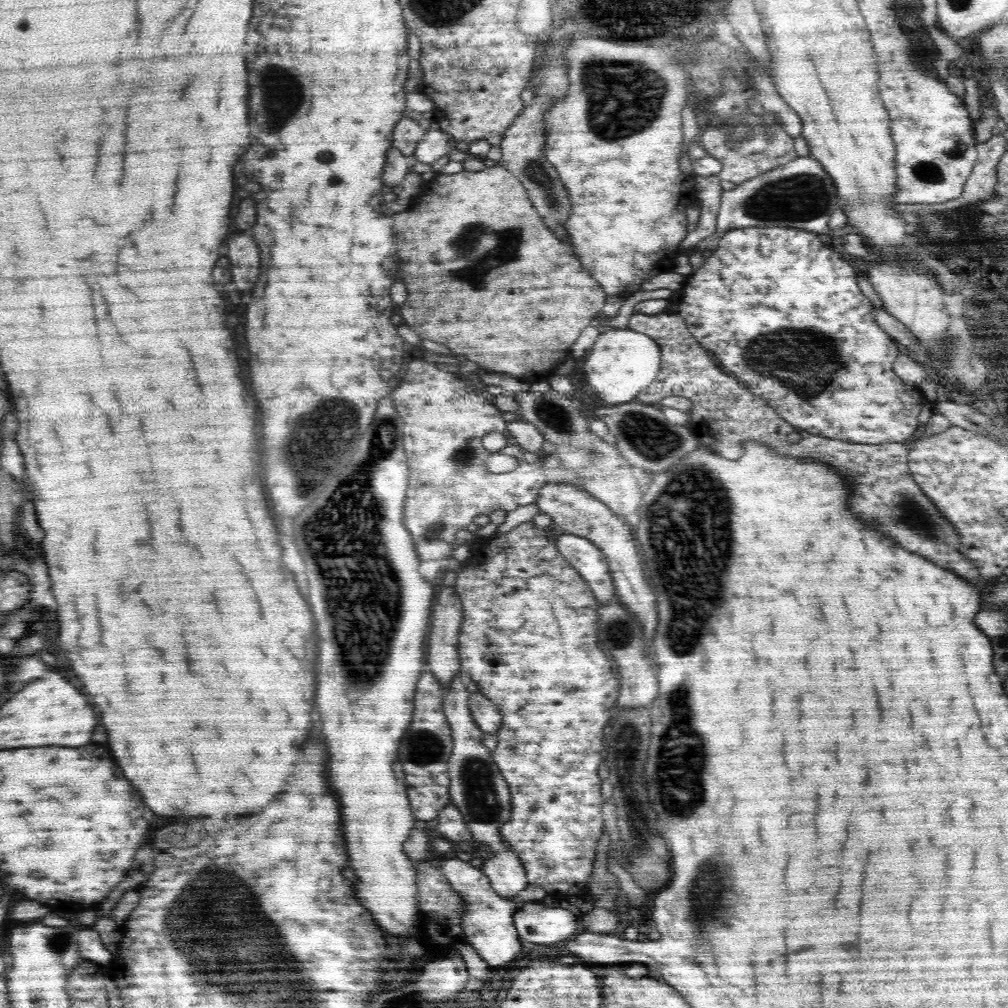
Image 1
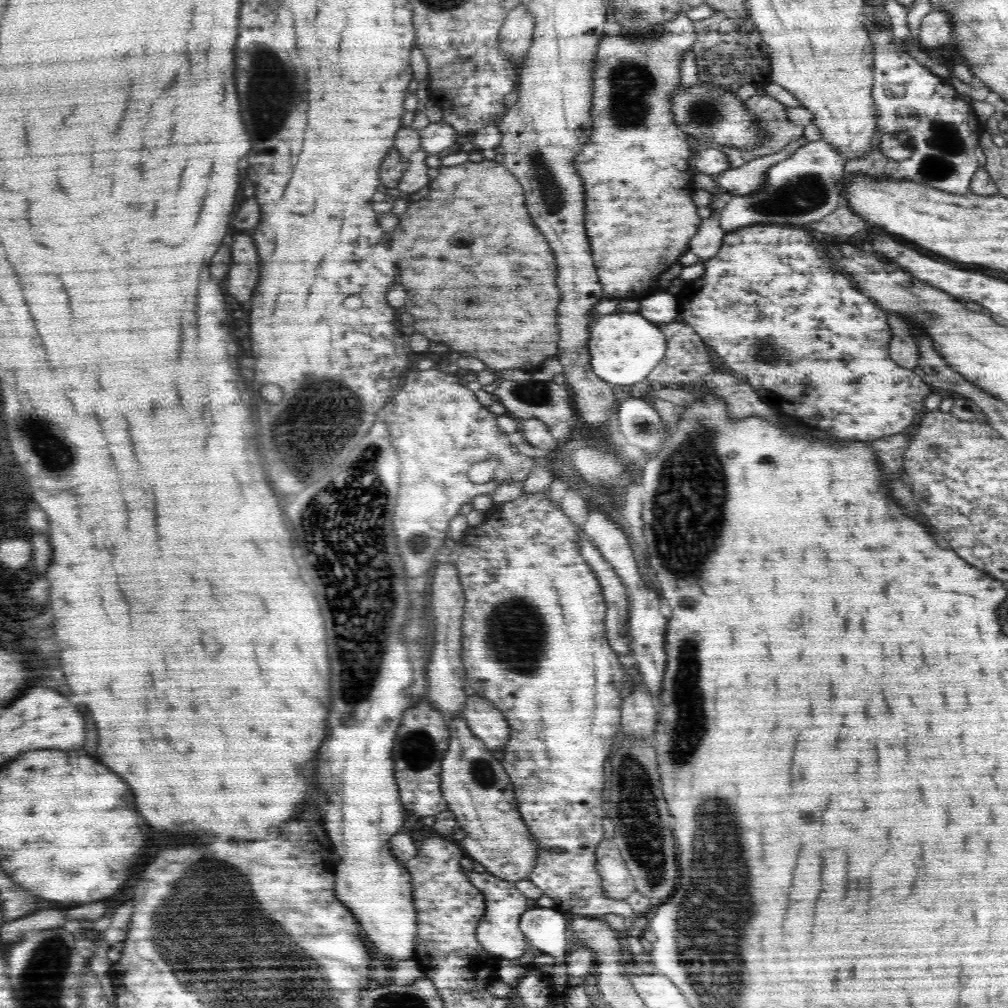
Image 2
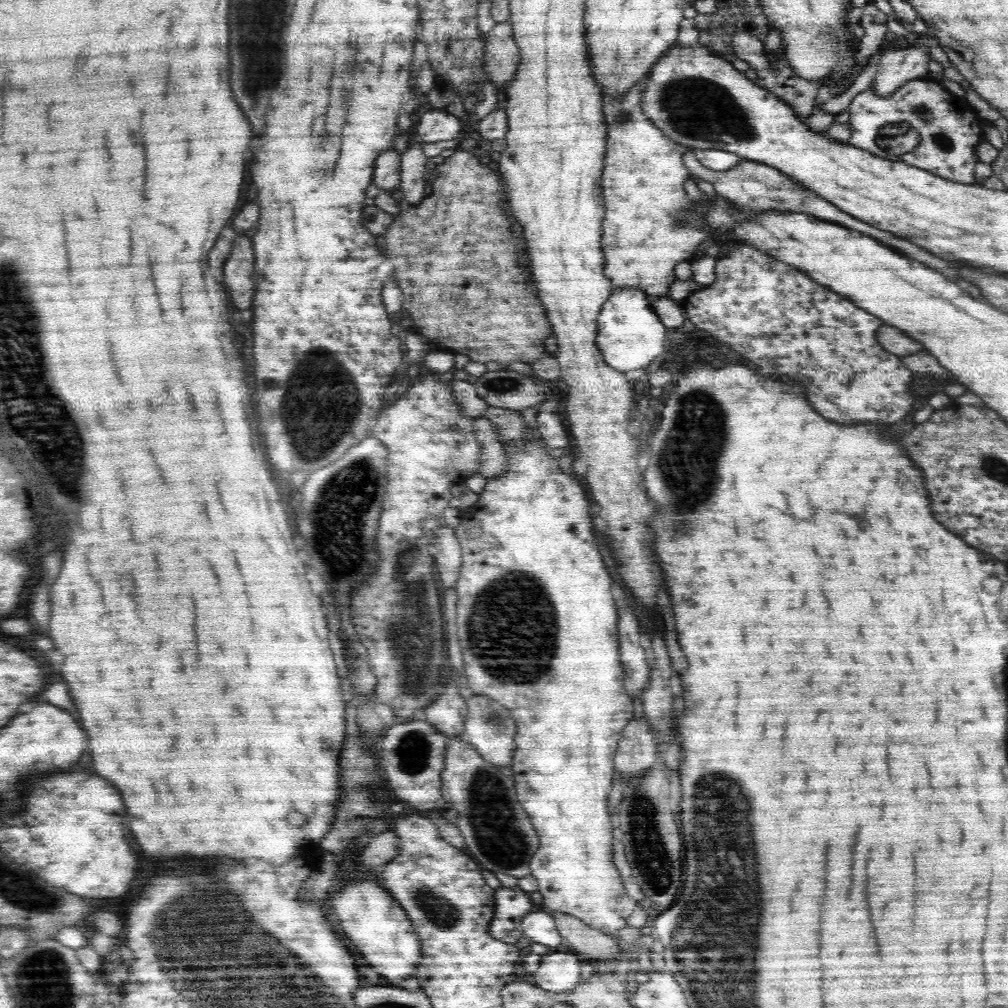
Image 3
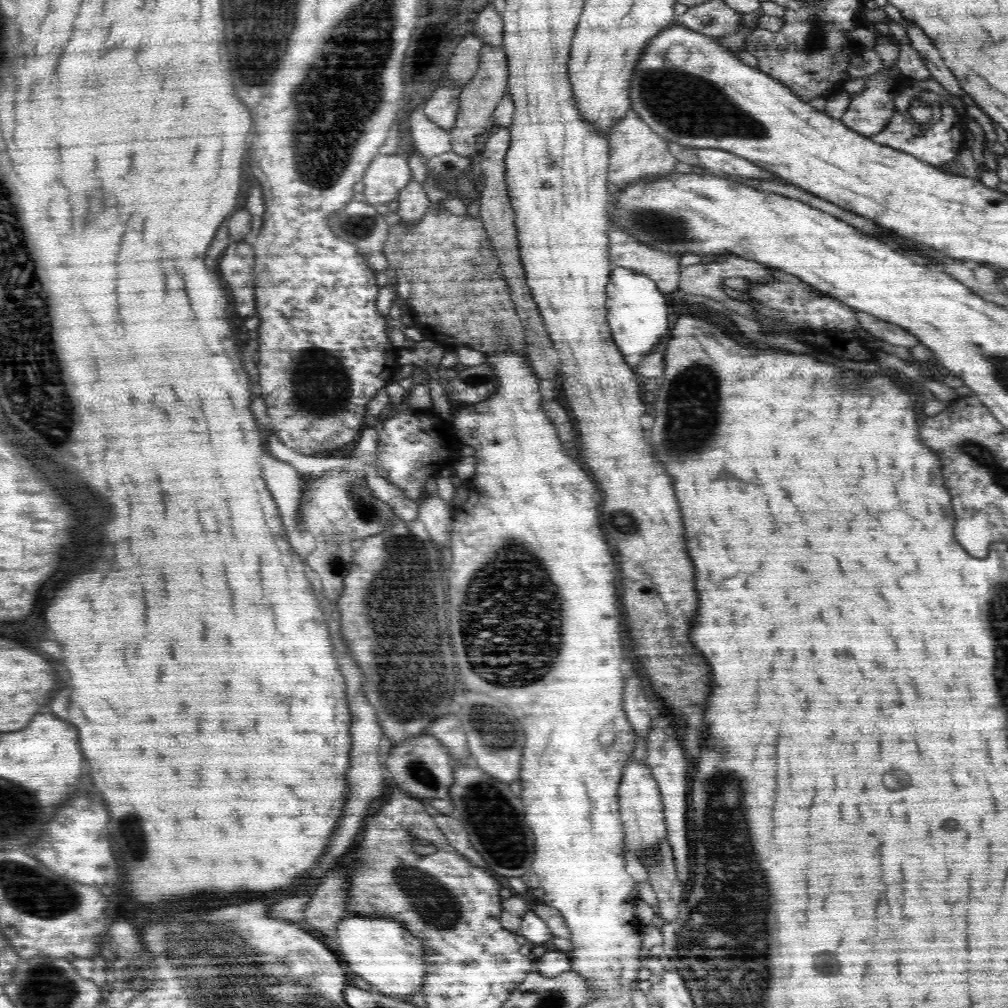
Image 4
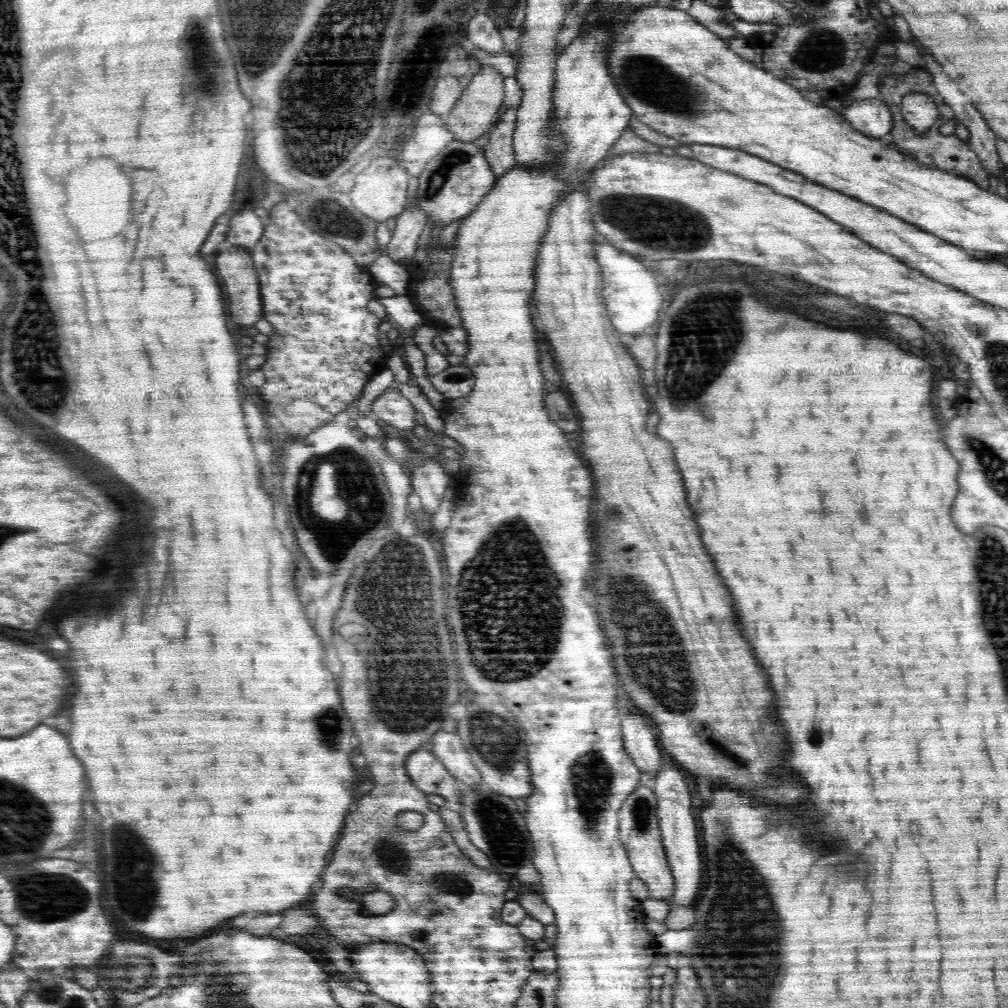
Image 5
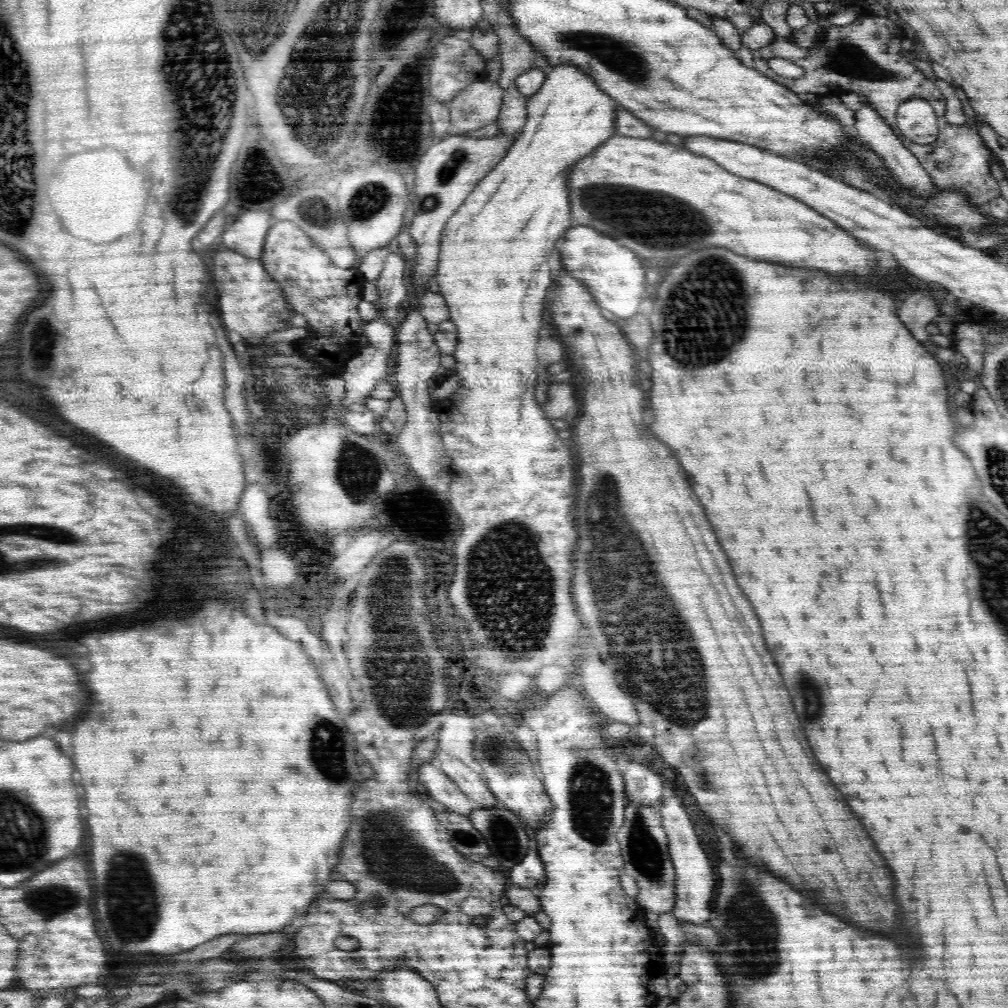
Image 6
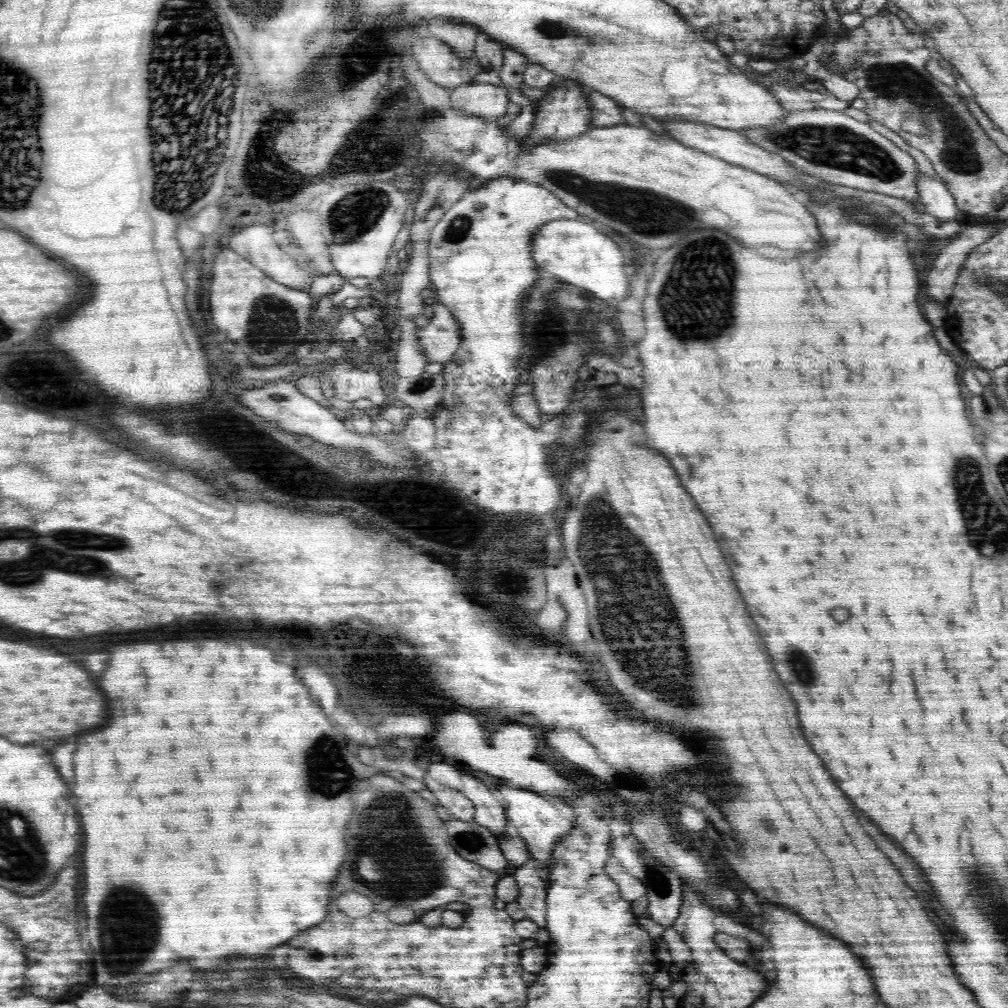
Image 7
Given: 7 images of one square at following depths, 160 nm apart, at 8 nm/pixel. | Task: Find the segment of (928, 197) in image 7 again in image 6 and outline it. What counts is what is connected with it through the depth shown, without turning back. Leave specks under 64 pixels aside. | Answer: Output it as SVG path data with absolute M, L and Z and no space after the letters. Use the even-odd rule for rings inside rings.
M868 104L858 108L855 111L854 128L857 130L855 138L861 140L861 142L866 142L865 145L883 160L889 172L894 175L896 180L900 181L901 186L906 187L908 191L912 191L914 195L920 195L920 197L927 197L935 193L938 188L929 177L928 171L915 158L914 154L904 146L904 143L894 134L890 125L882 119L876 109L873 109Z

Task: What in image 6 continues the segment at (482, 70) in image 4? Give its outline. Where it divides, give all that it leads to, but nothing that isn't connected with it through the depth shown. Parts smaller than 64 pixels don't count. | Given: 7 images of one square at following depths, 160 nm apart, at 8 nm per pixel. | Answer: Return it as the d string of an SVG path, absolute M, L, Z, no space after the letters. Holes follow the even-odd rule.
M483 78L466 86L447 103L452 135L463 135L492 124L500 114L505 90L496 81Z

